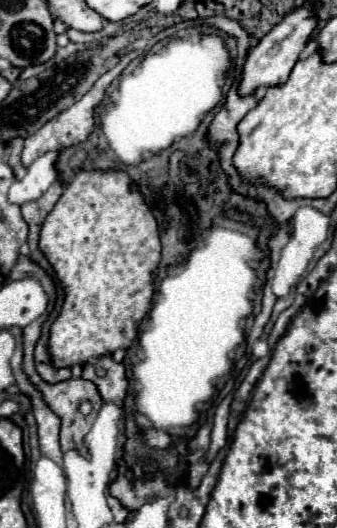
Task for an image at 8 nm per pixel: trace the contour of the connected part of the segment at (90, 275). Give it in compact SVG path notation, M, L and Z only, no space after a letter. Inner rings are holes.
M81 171L63 191L61 199L45 219L39 233L39 249L55 269L65 291L63 307L51 325L47 343L49 359L55 369L83 365L89 359L111 355L119 349L129 349L137 337L139 321L147 315L155 293L157 265L161 243L157 221L145 205L143 195L131 187L127 173L119 171Z

